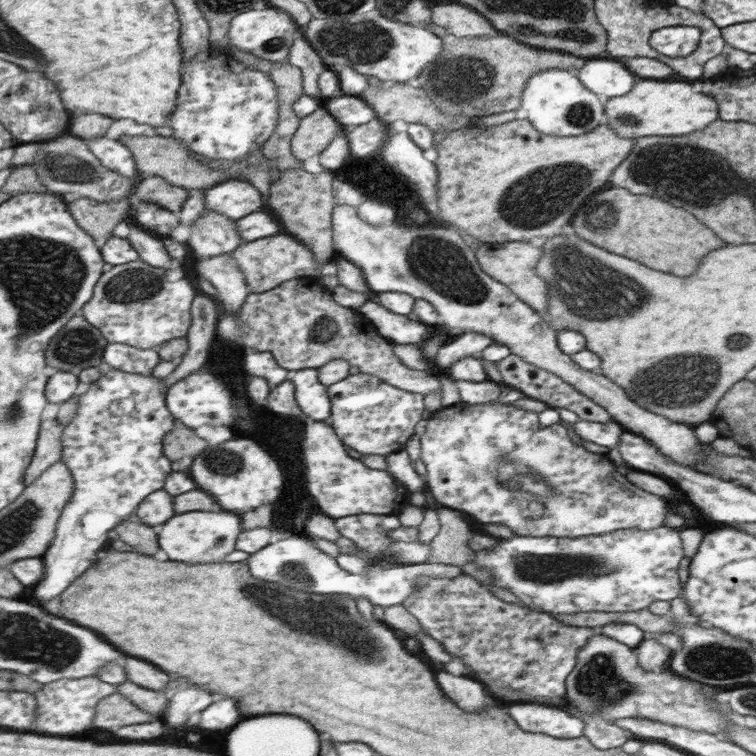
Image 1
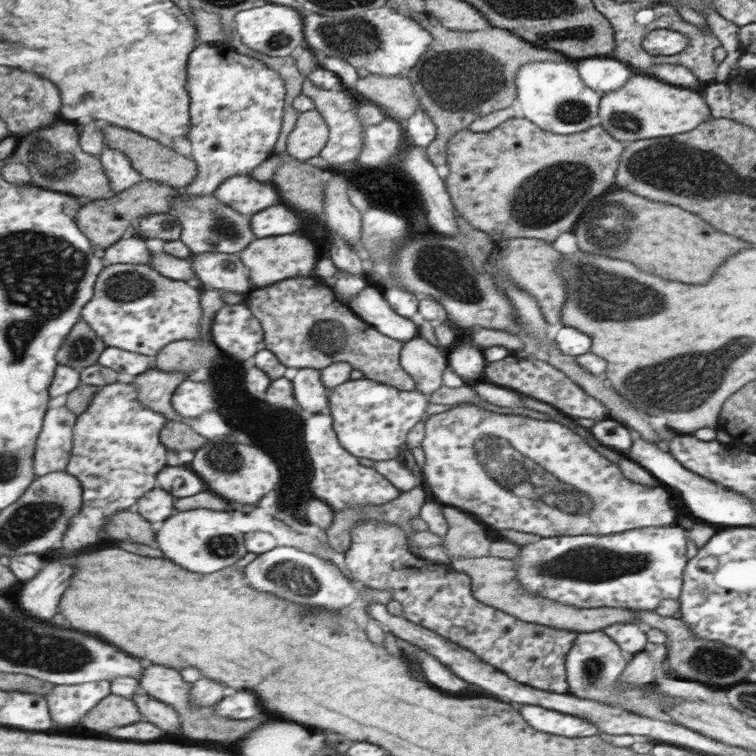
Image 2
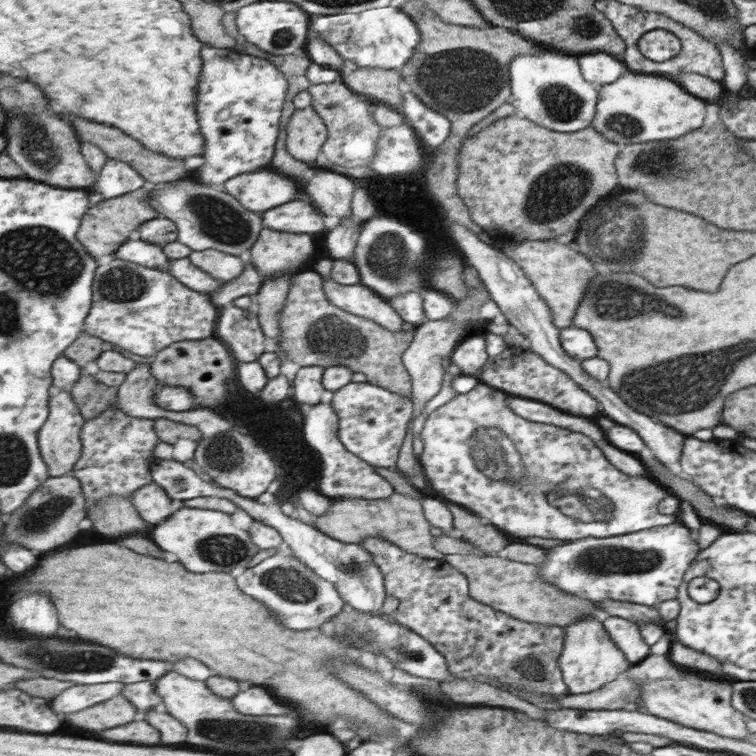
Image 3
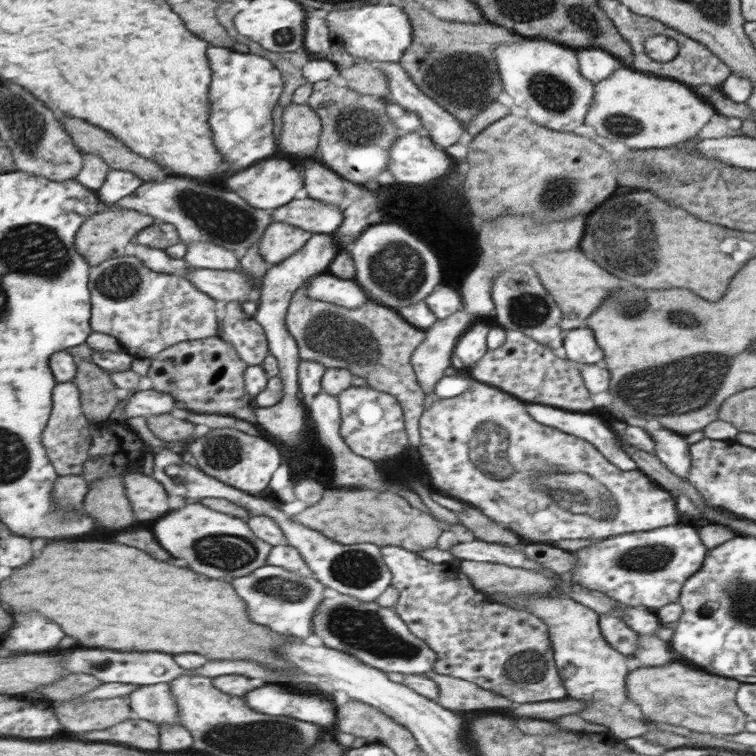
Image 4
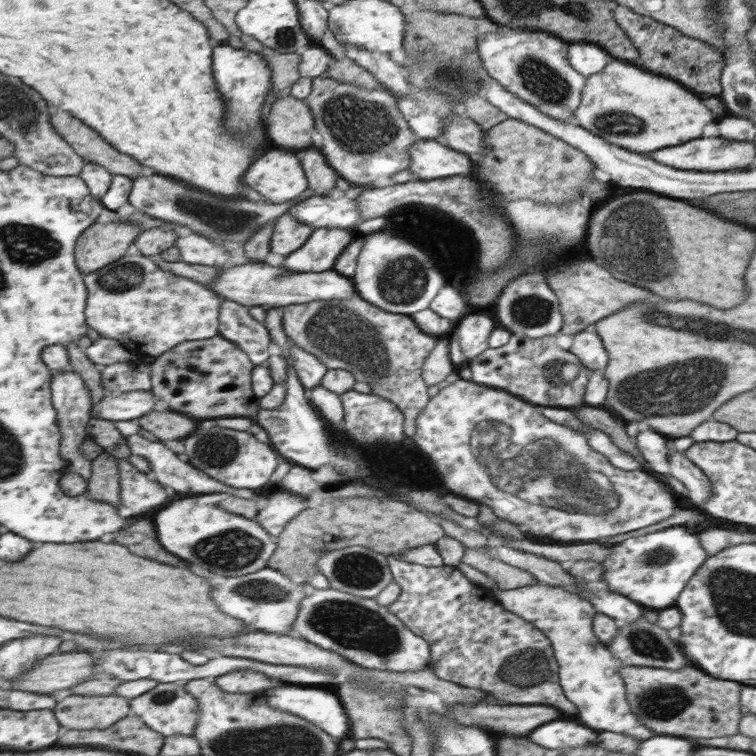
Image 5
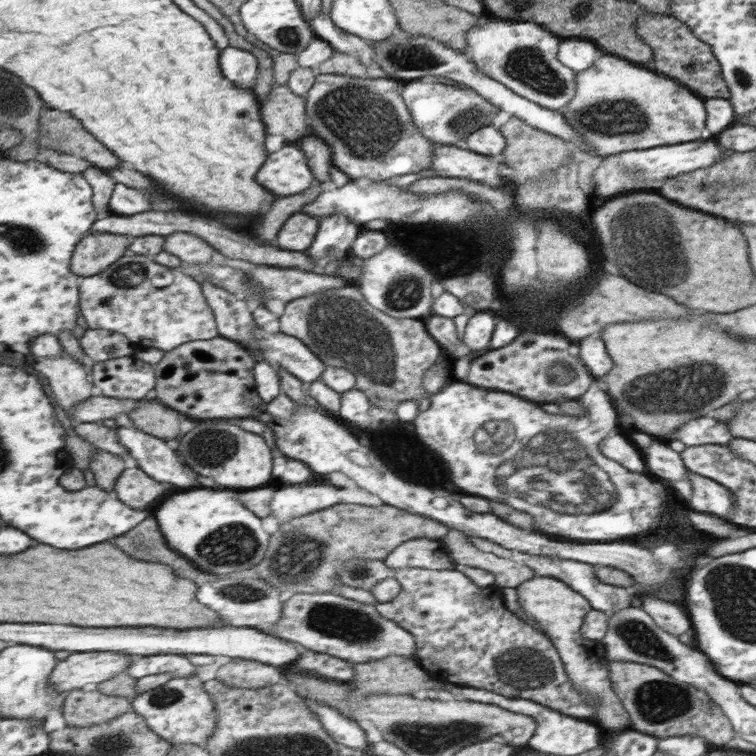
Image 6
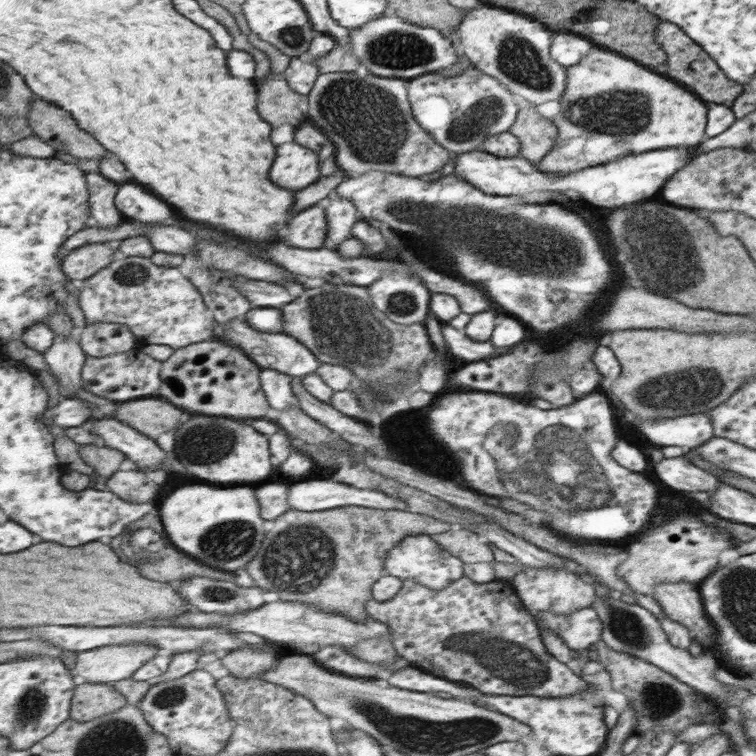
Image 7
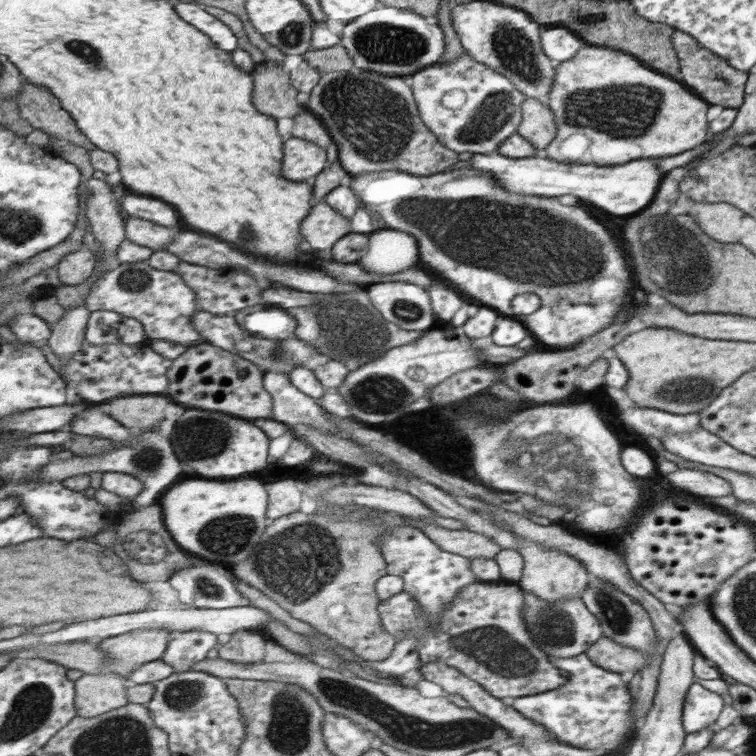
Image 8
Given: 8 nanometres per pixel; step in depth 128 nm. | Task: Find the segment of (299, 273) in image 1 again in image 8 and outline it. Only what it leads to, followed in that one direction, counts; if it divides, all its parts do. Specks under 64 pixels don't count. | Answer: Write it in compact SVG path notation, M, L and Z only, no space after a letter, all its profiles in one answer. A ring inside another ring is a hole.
M325 202L316 203L308 220L304 220L304 242L310 244L309 250L326 254L344 235L352 232L351 220L343 218L334 208Z

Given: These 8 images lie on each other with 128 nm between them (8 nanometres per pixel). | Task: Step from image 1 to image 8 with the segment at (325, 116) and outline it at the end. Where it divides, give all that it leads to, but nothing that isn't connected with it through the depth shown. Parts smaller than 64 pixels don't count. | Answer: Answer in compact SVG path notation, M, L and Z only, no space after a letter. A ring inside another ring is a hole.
M264 61L256 66L252 71L252 76L255 76L255 102L256 108L260 108L260 112L276 116L280 114L280 118L293 118L300 114L302 106L296 102L296 88L290 86L290 78L288 74L284 74L282 66L275 61Z

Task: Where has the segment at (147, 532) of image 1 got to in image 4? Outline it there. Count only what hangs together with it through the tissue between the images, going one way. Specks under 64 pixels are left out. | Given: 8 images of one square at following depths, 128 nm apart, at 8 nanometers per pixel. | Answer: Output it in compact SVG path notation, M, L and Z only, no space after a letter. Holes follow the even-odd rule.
M112 476L91 485L84 509L102 526L120 530L120 526L134 526L134 511L125 493L123 478Z

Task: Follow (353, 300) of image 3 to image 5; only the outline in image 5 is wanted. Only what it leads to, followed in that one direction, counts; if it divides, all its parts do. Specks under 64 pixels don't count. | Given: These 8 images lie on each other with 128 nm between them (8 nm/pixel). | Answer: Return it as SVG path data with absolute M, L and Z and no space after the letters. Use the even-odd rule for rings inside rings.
M251 262L224 268L211 282L212 290L222 299L236 301L248 306L279 307L291 304L316 302L318 300L352 300L357 289L350 278L344 278L334 270L326 272L288 272L264 262Z

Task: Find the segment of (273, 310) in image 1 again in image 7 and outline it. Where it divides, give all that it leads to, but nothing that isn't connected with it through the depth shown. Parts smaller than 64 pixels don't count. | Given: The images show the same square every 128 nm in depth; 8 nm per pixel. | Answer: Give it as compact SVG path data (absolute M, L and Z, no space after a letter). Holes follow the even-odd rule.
M324 284L320 288L306 289L294 301L281 308L284 333L298 339L322 363L335 364L352 370L356 379L364 383L400 384L402 372L414 374L432 356L434 344L423 324L396 324L384 312L380 312L368 294L368 288L338 288Z

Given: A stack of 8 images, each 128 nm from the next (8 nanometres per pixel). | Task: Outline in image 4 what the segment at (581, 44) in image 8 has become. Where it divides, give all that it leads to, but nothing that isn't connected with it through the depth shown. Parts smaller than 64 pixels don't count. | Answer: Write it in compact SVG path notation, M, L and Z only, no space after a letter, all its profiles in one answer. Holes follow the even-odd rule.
M598 48L579 49L579 70L590 81L596 81L608 78L618 68L622 68L622 60L609 52Z

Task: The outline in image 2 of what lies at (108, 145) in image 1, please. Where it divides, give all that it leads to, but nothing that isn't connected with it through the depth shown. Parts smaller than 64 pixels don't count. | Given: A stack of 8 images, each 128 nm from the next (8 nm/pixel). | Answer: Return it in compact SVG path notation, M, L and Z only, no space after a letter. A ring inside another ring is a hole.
M107 146L100 157L103 160L104 168L107 169L108 175L113 181L117 194L122 194L122 192L138 186L144 179L141 173L132 166L124 151Z

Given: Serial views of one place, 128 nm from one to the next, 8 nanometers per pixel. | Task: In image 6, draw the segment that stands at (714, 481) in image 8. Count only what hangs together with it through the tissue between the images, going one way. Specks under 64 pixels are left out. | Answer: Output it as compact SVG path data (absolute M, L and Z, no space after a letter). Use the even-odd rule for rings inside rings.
M654 439L648 448L642 448L645 469L650 470L655 478L662 481L688 479L688 470L684 467L681 456L668 445L668 441Z

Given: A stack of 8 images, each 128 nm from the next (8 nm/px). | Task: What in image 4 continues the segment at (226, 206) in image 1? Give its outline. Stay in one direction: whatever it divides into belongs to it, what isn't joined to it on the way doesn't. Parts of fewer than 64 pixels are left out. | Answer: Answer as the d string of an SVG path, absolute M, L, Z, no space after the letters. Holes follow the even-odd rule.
M272 156L268 160L260 160L260 163L228 176L224 188L236 192L237 196L244 198L254 208L262 208L262 210L272 208L274 210L278 206L294 202L296 192L302 190L305 184L306 180L302 180L302 176L296 172L296 168L288 160L282 160L280 156Z

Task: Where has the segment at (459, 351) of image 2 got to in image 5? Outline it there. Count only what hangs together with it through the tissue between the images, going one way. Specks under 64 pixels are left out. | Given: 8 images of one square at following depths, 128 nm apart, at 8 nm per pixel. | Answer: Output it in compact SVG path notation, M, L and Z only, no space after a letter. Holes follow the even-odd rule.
M468 314L459 322L454 332L465 361L475 359L489 347L489 338L495 328L492 318L485 314Z

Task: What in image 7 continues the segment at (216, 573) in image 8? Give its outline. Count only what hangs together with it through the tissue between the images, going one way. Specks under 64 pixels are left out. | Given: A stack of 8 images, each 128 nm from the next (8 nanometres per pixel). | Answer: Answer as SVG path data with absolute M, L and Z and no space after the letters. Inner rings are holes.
M190 578L182 582L182 588L191 606L205 613L242 614L266 604L260 587L243 587L230 581Z

